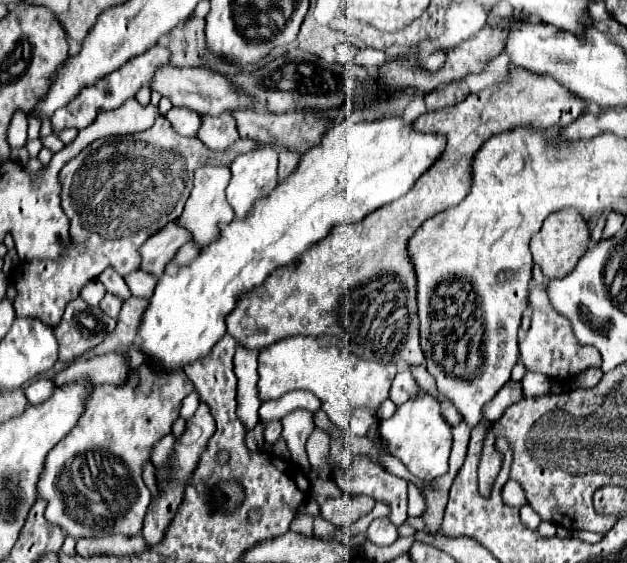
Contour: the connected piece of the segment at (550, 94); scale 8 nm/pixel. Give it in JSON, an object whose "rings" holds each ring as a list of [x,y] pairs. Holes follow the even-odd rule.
{"rings":[[[507,67],[509,79],[503,83],[495,83],[485,87],[483,91],[469,93],[457,105],[431,111],[421,115],[413,127],[417,131],[427,133],[443,133],[447,135],[447,147],[437,163],[415,183],[415,187],[401,199],[373,211],[363,221],[353,225],[335,225],[331,233],[315,243],[305,255],[297,261],[297,265],[279,267],[271,273],[263,287],[253,289],[239,307],[227,317],[227,333],[237,339],[237,345],[245,349],[263,349],[279,339],[291,335],[333,335],[337,339],[347,339],[349,351],[361,355],[361,359],[371,359],[379,363],[407,363],[421,365],[425,361],[423,351],[419,347],[419,319],[417,319],[417,279],[413,271],[413,263],[409,263],[407,243],[421,227],[421,223],[445,207],[461,203],[465,195],[469,195],[469,183],[473,181],[473,155],[477,149],[493,135],[511,131],[515,125],[529,123],[531,127],[539,127],[539,131],[552,130],[573,123],[579,115],[587,111],[587,103],[571,93],[567,87],[557,83],[551,75],[539,75],[535,71],[525,71],[521,67]],[[375,301],[375,315],[369,317],[369,309]]]}

